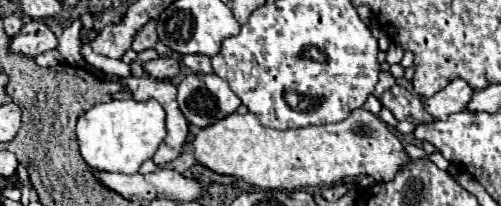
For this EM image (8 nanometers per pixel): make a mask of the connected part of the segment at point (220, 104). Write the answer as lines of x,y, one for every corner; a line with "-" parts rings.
188,75
178,85
178,107
186,121
198,129
232,115
240,105
240,97
230,91
228,83
218,75

